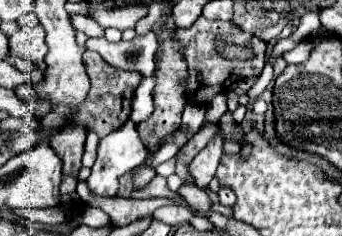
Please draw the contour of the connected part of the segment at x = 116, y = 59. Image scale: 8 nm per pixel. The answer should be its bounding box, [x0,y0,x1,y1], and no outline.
[86,32,158,76]

